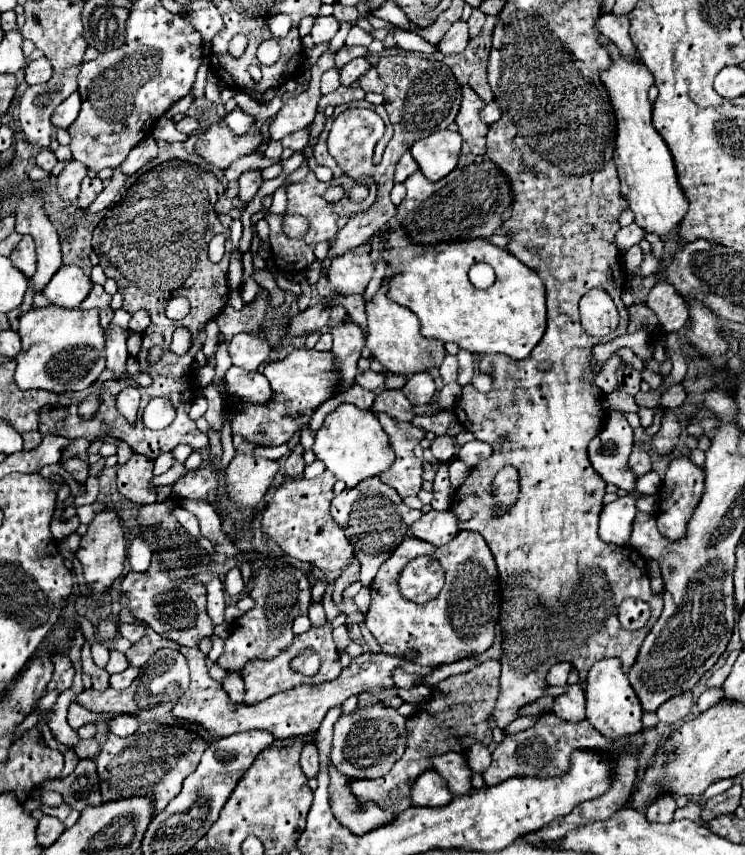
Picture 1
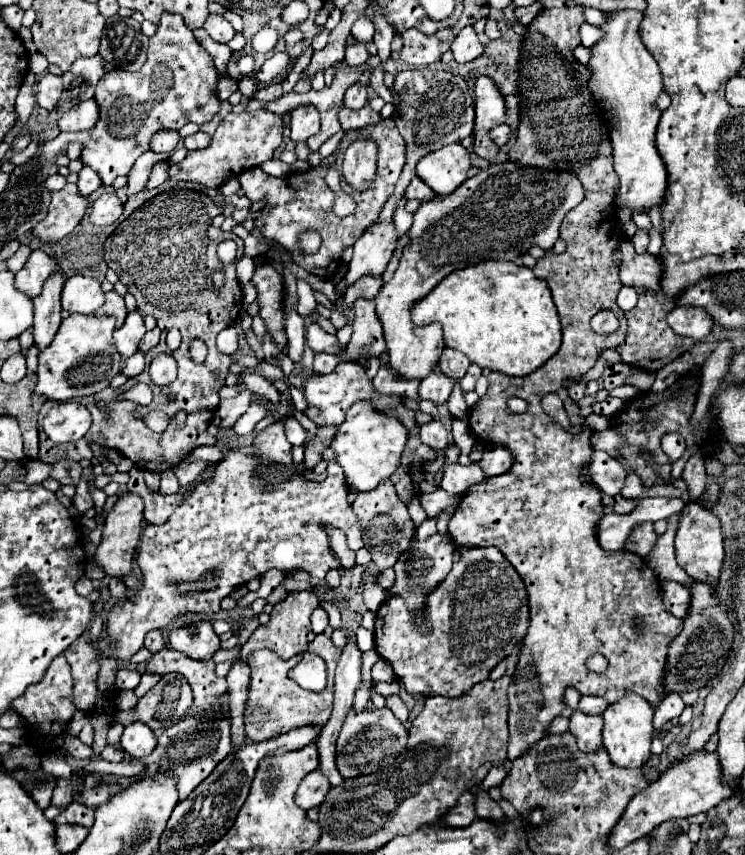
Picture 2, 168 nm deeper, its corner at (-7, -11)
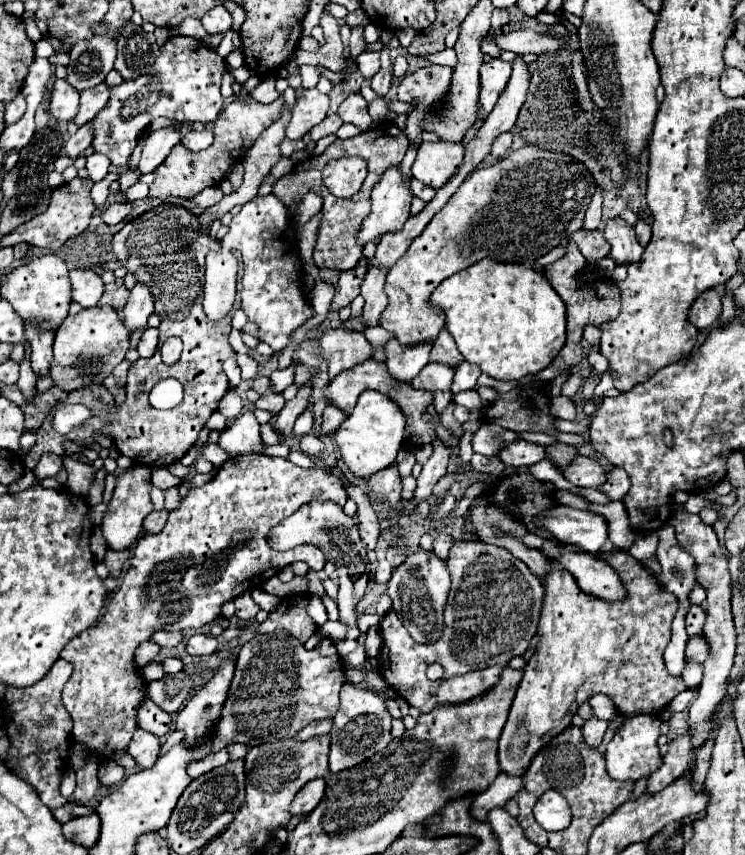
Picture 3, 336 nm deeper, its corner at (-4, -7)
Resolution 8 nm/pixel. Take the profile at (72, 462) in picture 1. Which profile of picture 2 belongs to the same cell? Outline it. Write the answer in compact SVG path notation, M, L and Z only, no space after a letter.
M59 460L51 472L51 478L55 478L59 484L71 484L71 486L77 486L81 482L81 476L83 468L79 462L73 460Z

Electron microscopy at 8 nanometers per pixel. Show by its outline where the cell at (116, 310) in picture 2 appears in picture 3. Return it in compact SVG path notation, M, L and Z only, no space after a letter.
M108 284L106 288L104 288L104 296L102 296L102 302L106 302L106 304L110 304L110 306L114 306L116 308L116 312L122 316L122 308L124 308L124 304L126 304L126 300L128 300L128 288L126 286L118 286L118 284Z

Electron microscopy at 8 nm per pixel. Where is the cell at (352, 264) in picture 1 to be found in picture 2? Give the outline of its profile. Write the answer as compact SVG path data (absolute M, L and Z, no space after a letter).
M371 224L365 234L353 244L353 258L349 262L345 284L355 284L361 276L379 278L387 268L397 244L397 232L393 224Z

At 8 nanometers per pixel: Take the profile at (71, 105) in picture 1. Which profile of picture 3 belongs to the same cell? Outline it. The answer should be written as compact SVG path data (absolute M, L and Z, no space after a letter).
M104 82L100 86L82 90L80 92L80 110L78 110L78 116L74 118L74 124L84 126L86 122L90 122L106 106L108 98L110 98L110 86Z

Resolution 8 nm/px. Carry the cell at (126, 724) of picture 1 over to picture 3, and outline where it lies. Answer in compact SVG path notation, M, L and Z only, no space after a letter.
M136 730L130 746L128 746L128 754L136 760L136 764L140 768L152 768L158 760L160 754L160 746L158 746L158 738L146 730Z

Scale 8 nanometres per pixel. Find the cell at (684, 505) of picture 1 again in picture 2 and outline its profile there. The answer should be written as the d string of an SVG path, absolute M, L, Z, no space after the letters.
M687 504L681 514L679 530L675 536L675 552L677 552L677 564L693 578L715 584L719 580L725 550L723 550L723 534L721 534L721 522L713 514L713 510L705 504Z

